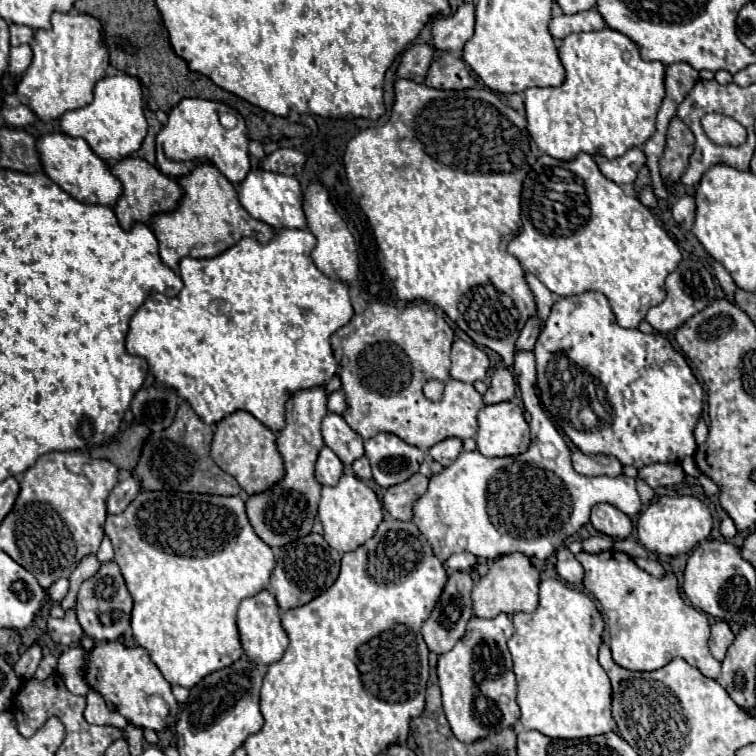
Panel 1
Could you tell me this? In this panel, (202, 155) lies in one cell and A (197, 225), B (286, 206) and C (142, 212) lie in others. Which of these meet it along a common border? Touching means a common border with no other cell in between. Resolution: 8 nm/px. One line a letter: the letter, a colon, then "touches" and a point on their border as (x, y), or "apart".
A: touches (215, 167)
B: touches (245, 176)
C: touches (165, 174)

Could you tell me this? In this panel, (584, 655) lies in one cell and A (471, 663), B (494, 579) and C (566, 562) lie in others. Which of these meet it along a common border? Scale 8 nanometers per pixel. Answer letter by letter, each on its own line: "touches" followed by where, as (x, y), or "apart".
A: touches (513, 670)
B: touches (537, 604)
C: touches (568, 583)

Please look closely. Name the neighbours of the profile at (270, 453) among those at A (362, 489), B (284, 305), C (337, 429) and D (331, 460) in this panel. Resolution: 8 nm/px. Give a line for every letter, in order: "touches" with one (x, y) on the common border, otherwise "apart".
A: apart
B: touches (251, 415)
C: apart
D: apart

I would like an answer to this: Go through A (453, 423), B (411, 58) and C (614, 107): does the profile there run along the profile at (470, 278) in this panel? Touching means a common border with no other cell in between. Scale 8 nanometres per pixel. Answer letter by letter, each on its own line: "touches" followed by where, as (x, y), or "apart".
A: touches (427, 303)
B: touches (410, 79)
C: touches (530, 136)

